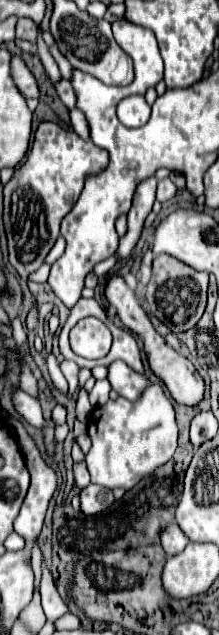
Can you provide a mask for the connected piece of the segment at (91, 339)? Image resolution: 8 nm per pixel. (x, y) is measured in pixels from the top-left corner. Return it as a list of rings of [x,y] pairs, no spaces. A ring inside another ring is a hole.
[[[84,318],[70,332],[70,346],[82,358],[104,358],[110,350],[112,334],[98,318]]]

